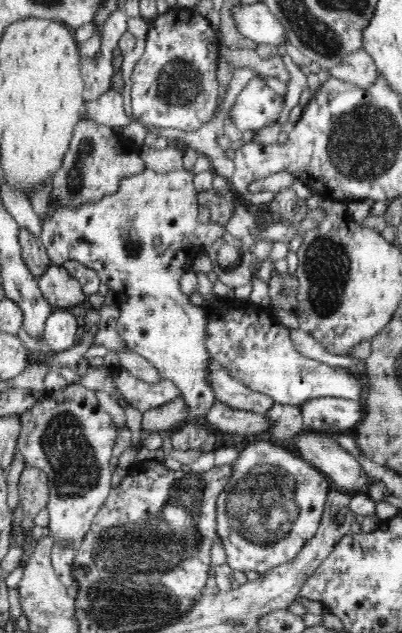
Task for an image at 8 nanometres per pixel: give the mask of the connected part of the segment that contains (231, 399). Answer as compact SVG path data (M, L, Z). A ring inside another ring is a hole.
M209 360L208 385L214 392L214 400L218 400L235 410L245 410L266 415L275 402L266 394L255 392L241 381L231 376L215 360Z

